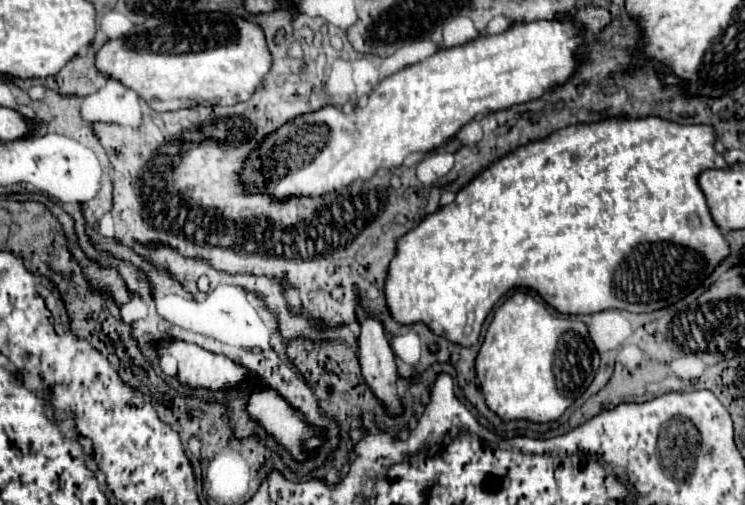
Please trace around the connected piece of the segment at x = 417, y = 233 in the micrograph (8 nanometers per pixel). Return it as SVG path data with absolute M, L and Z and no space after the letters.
M658 116L640 118L640 120L626 120L626 118L612 118L602 120L598 124L578 124L564 130L550 134L544 140L530 142L526 146L516 148L512 154L500 158L498 162L490 164L482 170L468 186L464 186L452 206L442 206L440 210L428 214L414 230L406 232L398 238L396 252L388 264L386 282L384 282L384 296L390 316L398 324L416 324L422 322L434 332L436 336L444 336L446 340L472 346L478 342L482 324L494 304L516 288L530 288L536 290L544 302L548 302L554 310L562 314L596 314L608 308L620 308L628 312L654 312L660 308L668 308L674 302L688 296L694 288L698 288L704 278L728 256L728 242L724 234L714 224L710 210L706 206L706 198L698 186L698 174L708 168L726 168L722 154L714 148L714 130L712 126L682 126L676 122L662 120Z

